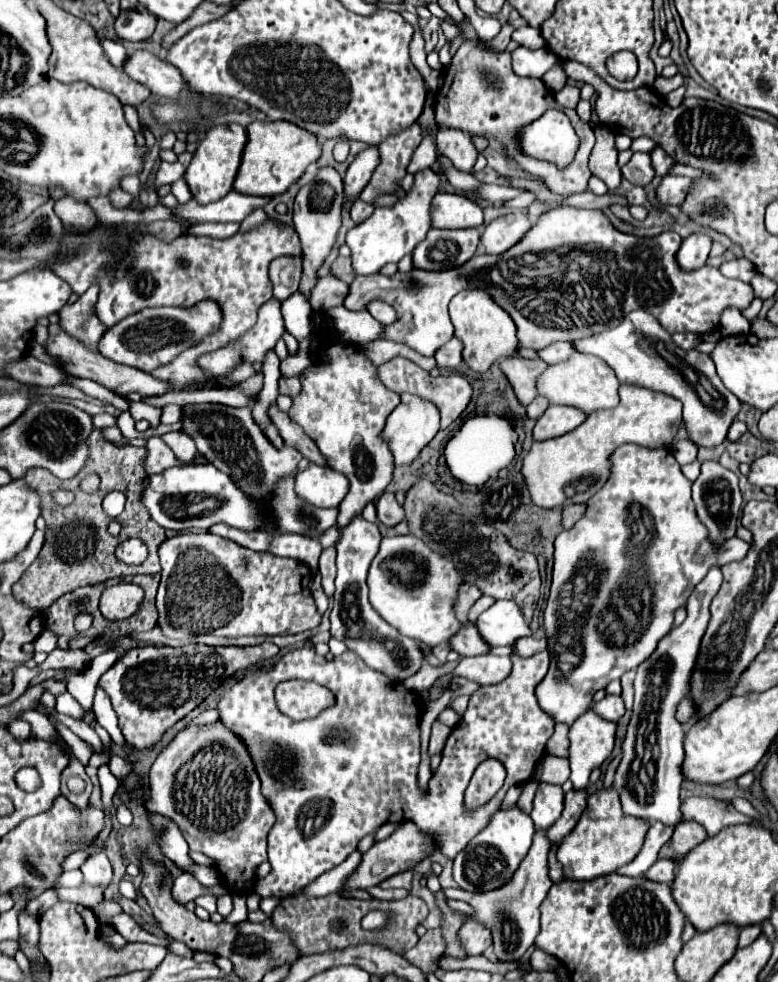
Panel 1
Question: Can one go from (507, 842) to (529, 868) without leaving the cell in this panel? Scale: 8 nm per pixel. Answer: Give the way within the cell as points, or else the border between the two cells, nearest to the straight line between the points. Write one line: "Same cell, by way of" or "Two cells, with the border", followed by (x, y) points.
Two cells, with the border (478, 892), (497, 889), (503, 885), (503, 882), (510, 880), (511, 874), (514, 874), (514, 871), (520, 866), (522, 859), (528, 854), (535, 830)

